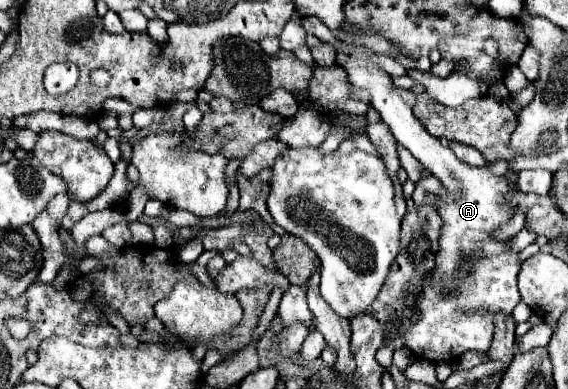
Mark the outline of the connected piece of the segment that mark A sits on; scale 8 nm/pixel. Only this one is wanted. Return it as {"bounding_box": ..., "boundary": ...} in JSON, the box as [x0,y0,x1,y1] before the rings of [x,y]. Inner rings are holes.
{"bounding_box":[344,53,520,361],"boundary":[[[350,53],[350,61],[344,65],[350,83],[362,87],[370,93],[372,107],[380,113],[382,121],[390,127],[396,141],[406,147],[448,191],[446,207],[440,207],[442,235],[440,251],[436,255],[436,269],[428,275],[422,299],[416,307],[416,321],[412,329],[404,335],[406,347],[418,357],[428,361],[456,361],[462,353],[476,349],[488,351],[494,335],[494,315],[504,311],[512,313],[520,301],[518,293],[518,271],[520,259],[506,241],[492,237],[492,231],[512,217],[512,207],[500,203],[506,193],[514,193],[516,185],[504,175],[492,175],[488,167],[470,167],[452,153],[452,149],[442,147],[442,143],[432,137],[420,121],[416,121],[412,109],[402,101],[398,89],[392,85],[392,77],[370,63],[360,53]],[[478,309],[490,309],[490,315],[476,317]]]}

